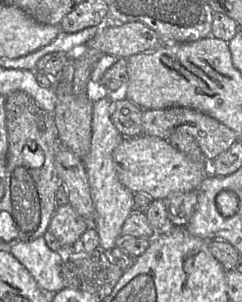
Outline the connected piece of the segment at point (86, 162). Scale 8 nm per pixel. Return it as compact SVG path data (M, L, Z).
M108 95L93 103L91 147L87 155L82 159L95 208L92 226L99 235L99 249L102 251L110 251L117 245L121 239L122 226L133 212L134 193L120 182L113 160L113 152L124 138L111 120L113 102L110 95Z

